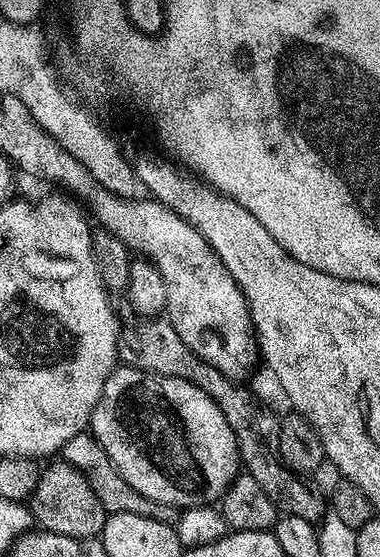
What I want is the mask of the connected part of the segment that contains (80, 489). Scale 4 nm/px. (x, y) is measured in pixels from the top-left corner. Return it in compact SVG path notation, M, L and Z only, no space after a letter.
M62 459L57 460L57 465L47 465L41 468L38 487L34 487L30 498L30 512L35 524L41 530L77 537L79 541L99 538L104 532L106 514L102 503L98 503L98 495L94 495L94 487Z

